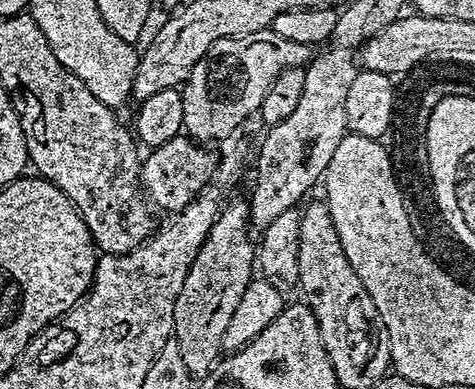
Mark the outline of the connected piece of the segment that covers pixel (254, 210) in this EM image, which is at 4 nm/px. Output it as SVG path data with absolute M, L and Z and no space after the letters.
M333 29L330 44L323 49L325 50L319 54L317 52L305 66L300 97L292 112L282 122L271 126L267 130L268 137L262 141L258 153L258 159L262 164L270 162L274 165L292 164L293 170L262 171L257 175L254 197L248 203L248 213L253 222L254 220L260 223L270 222L296 205L294 203L299 199L304 185L300 171L304 167L308 147L325 135L332 115L339 112L347 95L347 87L355 78L357 70L354 68L353 56L338 59L341 49L337 29Z

